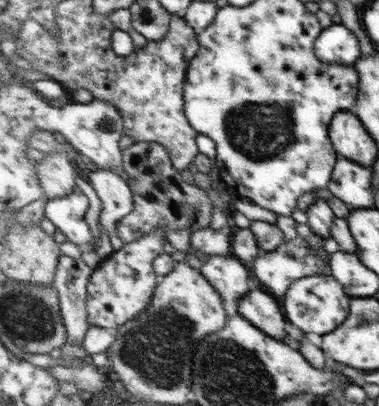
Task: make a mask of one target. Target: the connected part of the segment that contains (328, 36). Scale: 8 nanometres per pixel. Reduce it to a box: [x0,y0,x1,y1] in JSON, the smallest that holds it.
[315,23,361,65]

